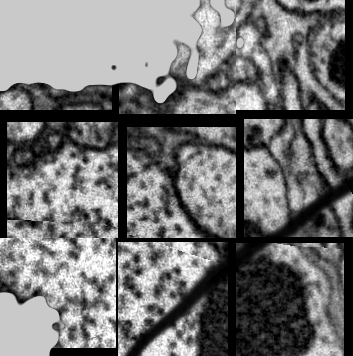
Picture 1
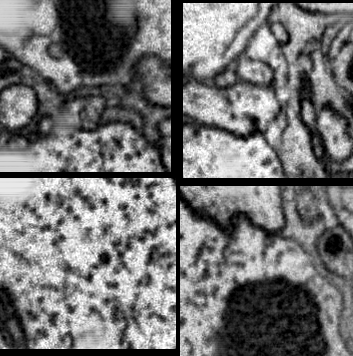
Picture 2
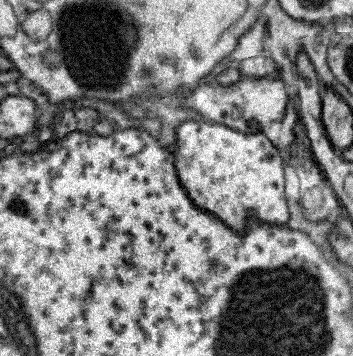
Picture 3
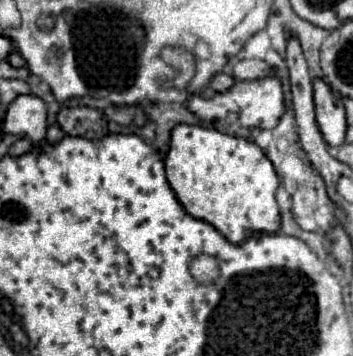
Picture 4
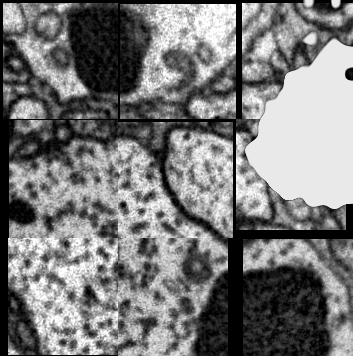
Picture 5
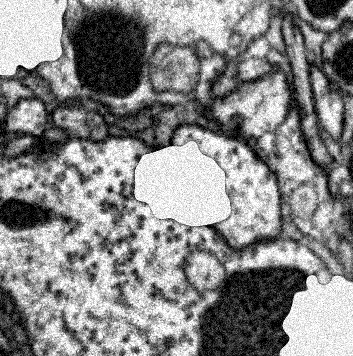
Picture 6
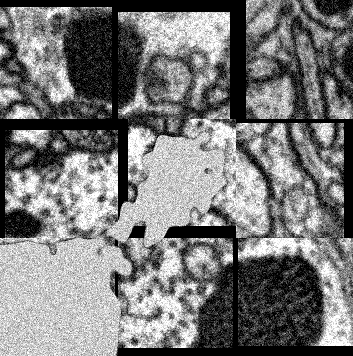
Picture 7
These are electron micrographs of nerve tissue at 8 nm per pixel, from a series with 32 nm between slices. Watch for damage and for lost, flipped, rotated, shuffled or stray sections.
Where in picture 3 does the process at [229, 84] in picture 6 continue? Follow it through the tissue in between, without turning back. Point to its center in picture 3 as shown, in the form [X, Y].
[229, 76]

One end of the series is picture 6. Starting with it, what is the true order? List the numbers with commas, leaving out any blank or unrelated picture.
6, 7, 4, 5, 3, 1, 2

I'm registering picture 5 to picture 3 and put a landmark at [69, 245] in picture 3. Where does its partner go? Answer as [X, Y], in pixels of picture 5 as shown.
[69, 246]

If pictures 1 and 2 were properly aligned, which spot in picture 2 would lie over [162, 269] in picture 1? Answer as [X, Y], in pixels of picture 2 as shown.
[150, 245]

